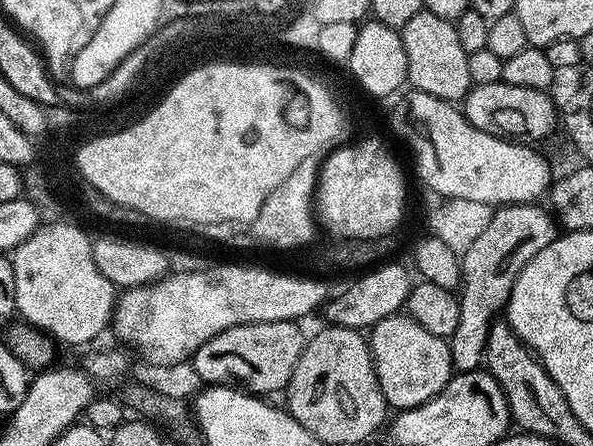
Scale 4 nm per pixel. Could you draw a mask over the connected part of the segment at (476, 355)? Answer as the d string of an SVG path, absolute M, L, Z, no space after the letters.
M513 203L494 212L485 227L467 251L461 255L462 287L459 295L457 329L449 336L451 365L456 372L477 371L484 366L484 355L491 326L506 308L515 279L557 238L557 223L546 206L535 203Z

